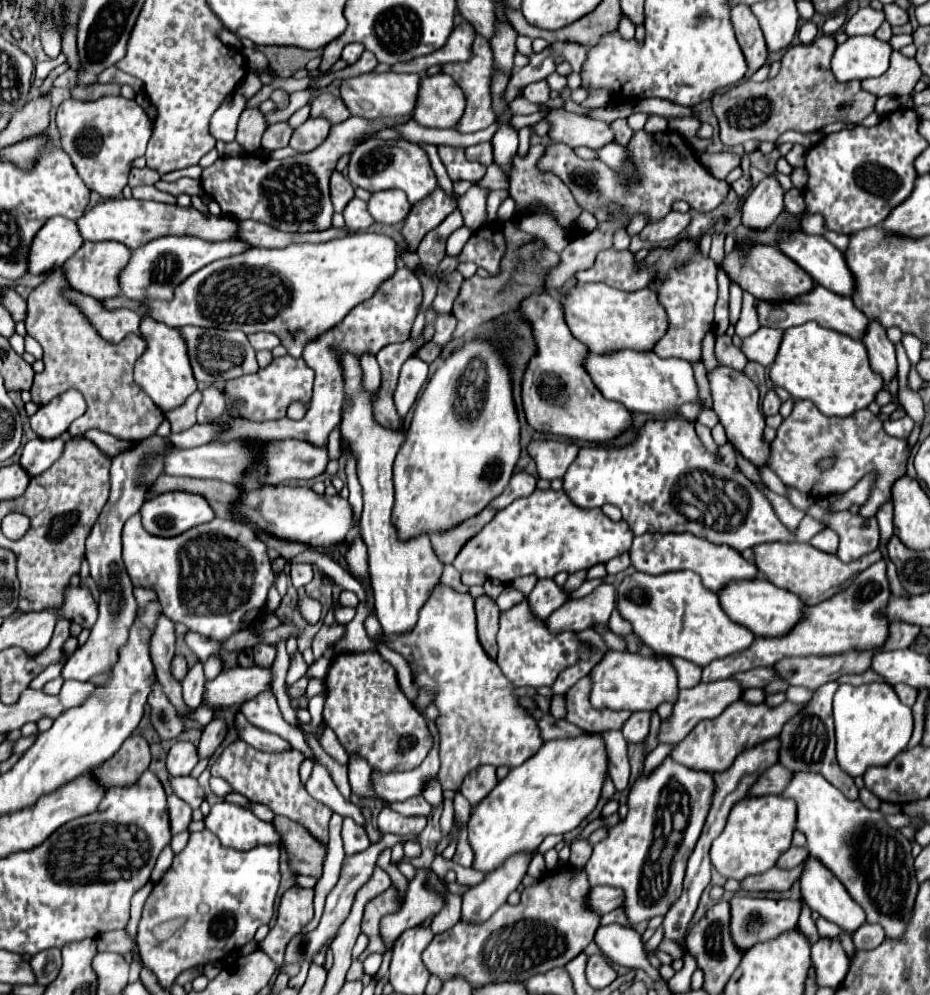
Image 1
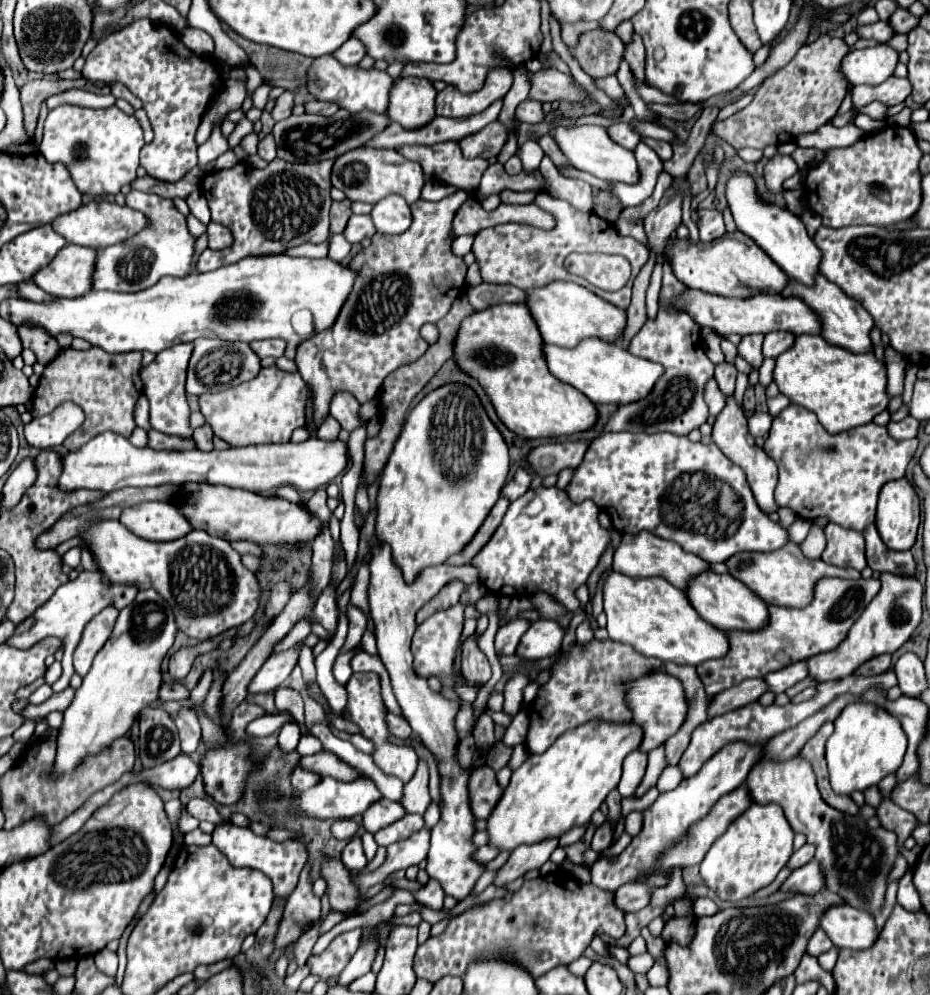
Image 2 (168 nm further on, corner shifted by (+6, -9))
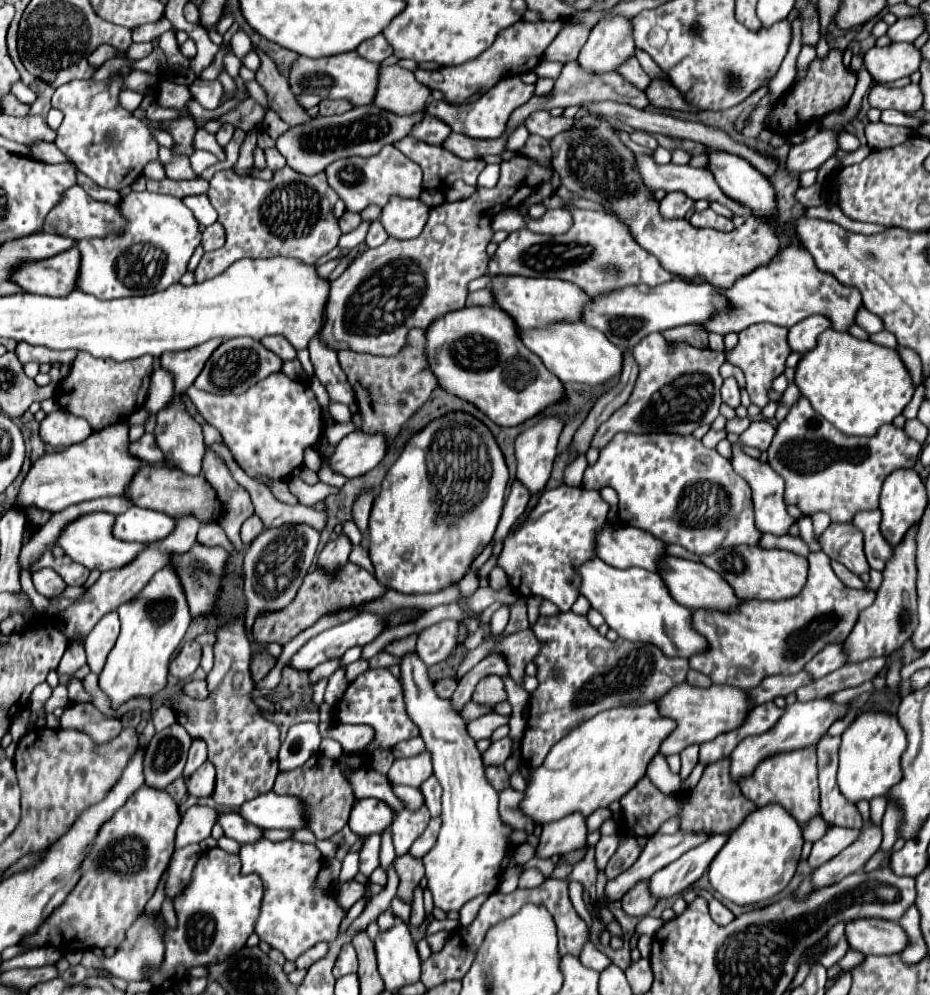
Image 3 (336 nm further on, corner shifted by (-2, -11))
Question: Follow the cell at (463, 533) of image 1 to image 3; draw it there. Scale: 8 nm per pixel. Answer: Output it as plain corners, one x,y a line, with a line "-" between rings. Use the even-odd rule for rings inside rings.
515,480
515,482
511,484
511,492
509,492
507,502
505,502
505,506
503,506
503,516
501,516
499,526
497,526
497,532
495,532
495,536
493,536
495,542
497,542
497,540
503,540
503,538
509,534
511,524
523,514
523,510
525,510
525,506
527,506
529,498
531,498
531,492
529,492
519,480

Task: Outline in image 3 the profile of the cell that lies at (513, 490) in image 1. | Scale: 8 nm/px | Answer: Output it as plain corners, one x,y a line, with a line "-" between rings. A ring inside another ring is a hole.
545,416
515,438
517,478
529,488
531,494
543,490
551,476
561,430
563,422
559,416

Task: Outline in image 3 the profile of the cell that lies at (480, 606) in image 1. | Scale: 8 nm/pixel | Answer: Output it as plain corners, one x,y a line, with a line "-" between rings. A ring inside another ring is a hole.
499,676
483,678
473,692
473,702
485,704
489,708
495,708
499,702
505,702
505,700
507,700
507,692
505,692

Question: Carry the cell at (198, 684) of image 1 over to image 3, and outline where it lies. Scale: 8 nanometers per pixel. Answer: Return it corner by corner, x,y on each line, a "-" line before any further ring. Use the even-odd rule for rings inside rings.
193,740
191,748
189,748
189,758
187,758
187,766
183,770
183,776
189,778
205,760
207,760
207,746
201,740

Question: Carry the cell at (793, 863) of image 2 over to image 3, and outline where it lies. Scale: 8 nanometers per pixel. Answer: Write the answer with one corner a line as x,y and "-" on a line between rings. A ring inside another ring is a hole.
829,828
827,834
813,844
813,850
809,854
809,866
815,870
821,864
825,864
829,858
835,858
841,850
845,850
849,844
853,844
859,836
859,830
851,828

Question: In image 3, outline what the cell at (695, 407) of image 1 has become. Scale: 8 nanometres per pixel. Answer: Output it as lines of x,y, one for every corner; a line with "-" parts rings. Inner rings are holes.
649,334
633,348
633,358
639,364
639,378
633,394
627,404
599,426
591,446
603,448
617,432
691,434
701,424
711,424
719,416
719,390
723,384
719,368
725,362
725,354
699,350
691,344
671,344
661,334

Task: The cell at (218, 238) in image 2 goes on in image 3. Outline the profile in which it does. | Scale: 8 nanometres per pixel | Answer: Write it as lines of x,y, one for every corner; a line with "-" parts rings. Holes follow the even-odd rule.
219,222
211,224
209,228
205,228
203,240
201,240
201,246
203,246
205,252
211,252
211,250
221,248
223,242
225,242
225,230
223,230
223,226

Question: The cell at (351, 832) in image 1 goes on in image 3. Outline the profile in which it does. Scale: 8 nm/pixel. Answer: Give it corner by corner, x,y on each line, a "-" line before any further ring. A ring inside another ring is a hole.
371,834
363,846
363,850
359,852
361,856
361,872
365,876
371,876
371,872
379,866
379,848
381,848
381,836
379,834

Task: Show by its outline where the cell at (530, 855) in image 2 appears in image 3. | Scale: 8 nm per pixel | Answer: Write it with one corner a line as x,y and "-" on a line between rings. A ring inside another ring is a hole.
569,814
559,822
549,822
547,826
543,826
537,856
551,858
557,854
577,850
585,846
585,836
587,836
587,824
585,818
579,818
579,814

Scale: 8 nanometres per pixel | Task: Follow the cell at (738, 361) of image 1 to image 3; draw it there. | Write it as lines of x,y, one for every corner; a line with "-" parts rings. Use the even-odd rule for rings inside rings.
727,378
723,382
723,388
721,388
721,396
723,396
723,402
731,408
737,408
741,402
739,402
739,386
737,386
737,380
735,378

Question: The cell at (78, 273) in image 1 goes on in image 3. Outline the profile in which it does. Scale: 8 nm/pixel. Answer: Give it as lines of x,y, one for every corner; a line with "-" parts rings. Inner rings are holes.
73,246
71,250
45,258
45,262
19,262
19,266
11,268
9,282
29,294
63,296
75,290
77,274
79,250

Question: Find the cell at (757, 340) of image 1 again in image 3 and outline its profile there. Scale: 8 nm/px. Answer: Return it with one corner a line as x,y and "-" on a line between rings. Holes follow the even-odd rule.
811,316
789,330
789,346
793,352
805,354
817,346
817,338
823,330
831,328
831,320
823,316

